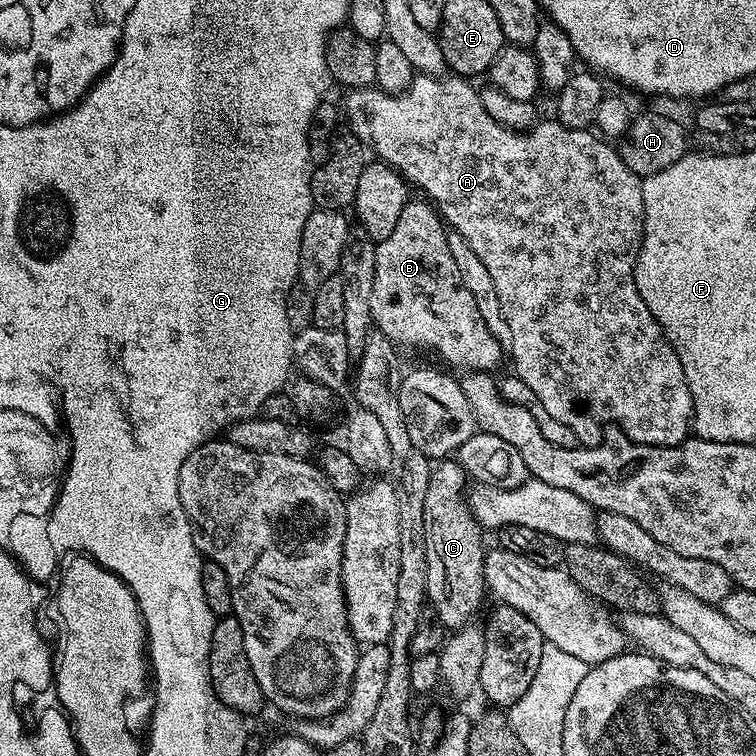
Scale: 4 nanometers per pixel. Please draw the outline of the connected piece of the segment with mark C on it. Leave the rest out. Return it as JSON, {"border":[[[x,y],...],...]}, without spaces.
{"border":[[[444,458],[433,467],[430,486],[426,486],[426,510],[424,511],[424,533],[426,534],[426,578],[428,579],[428,604],[438,610],[445,629],[455,630],[469,623],[480,606],[480,599],[486,596],[484,583],[485,533],[472,512],[466,493],[470,488],[470,477],[463,465],[452,458]]]}

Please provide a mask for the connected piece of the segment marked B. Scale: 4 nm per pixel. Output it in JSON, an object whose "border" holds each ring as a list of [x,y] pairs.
{"border":[[[409,199],[390,238],[381,240],[376,245],[374,294],[370,294],[373,325],[377,329],[381,328],[392,340],[429,344],[430,347],[437,348],[444,359],[454,364],[472,368],[471,370],[492,370],[502,355],[501,346],[494,334],[490,334],[470,290],[466,290],[458,266],[454,266],[454,254],[450,254],[445,221],[431,203],[421,200]]]}

